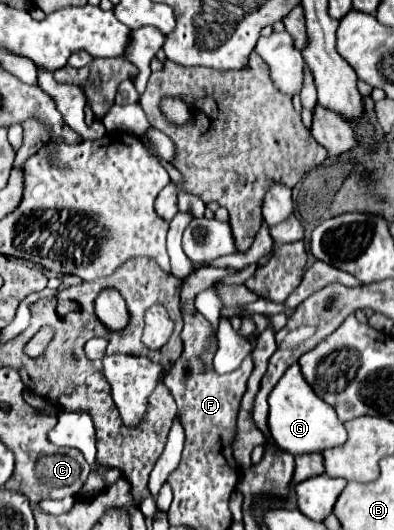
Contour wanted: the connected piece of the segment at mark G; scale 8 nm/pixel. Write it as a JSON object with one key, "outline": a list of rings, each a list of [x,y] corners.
{"outline":[[[298,362],[285,370],[281,380],[269,394],[269,430],[275,444],[293,456],[323,452],[327,448],[335,448],[347,442],[347,430],[343,422],[337,418],[335,408],[327,406],[327,402],[323,402],[311,390],[311,386],[305,382],[301,374]]]}

